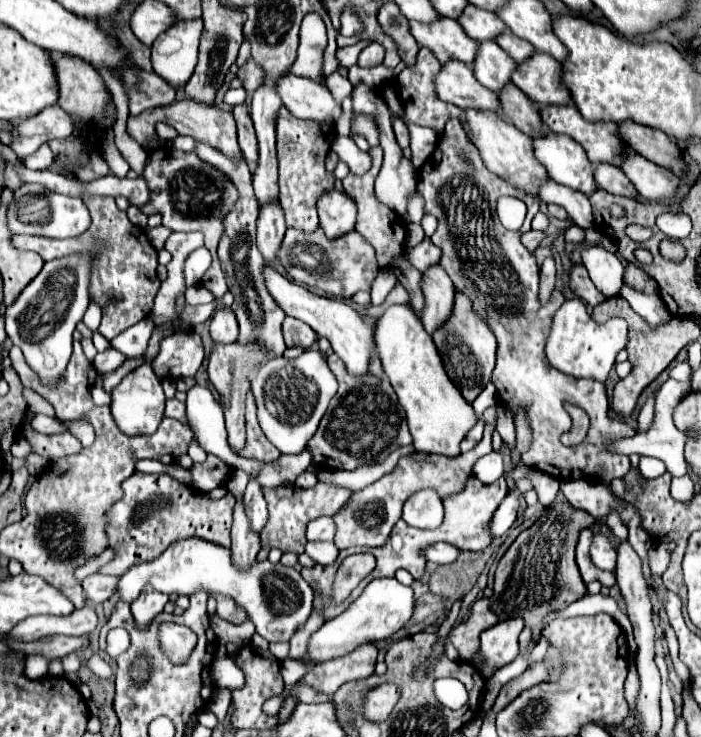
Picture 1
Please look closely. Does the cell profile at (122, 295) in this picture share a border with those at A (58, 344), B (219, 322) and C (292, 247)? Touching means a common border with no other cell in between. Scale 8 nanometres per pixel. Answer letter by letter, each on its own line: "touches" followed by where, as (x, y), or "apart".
A: touches (90, 269)
B: apart
C: apart

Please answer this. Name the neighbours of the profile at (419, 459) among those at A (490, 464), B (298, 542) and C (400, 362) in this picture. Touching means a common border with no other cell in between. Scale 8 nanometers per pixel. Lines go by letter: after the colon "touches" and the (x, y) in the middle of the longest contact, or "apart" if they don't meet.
A: touches (478, 459)
B: touches (342, 505)
C: touches (437, 453)

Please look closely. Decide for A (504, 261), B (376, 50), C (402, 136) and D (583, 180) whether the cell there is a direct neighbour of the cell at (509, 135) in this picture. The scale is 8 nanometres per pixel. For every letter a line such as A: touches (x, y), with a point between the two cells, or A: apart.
A: touches (499, 176)
B: apart
C: apart
D: touches (539, 160)

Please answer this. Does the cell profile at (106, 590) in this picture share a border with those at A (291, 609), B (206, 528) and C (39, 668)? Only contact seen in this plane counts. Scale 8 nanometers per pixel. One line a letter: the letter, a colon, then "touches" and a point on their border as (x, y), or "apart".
A: touches (116, 585)
B: touches (108, 574)
C: apart

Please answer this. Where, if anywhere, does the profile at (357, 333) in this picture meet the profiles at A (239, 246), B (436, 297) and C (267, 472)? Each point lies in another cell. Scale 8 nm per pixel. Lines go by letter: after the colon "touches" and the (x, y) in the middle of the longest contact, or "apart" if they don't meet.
A: touches (271, 294)
B: apart
C: apart

